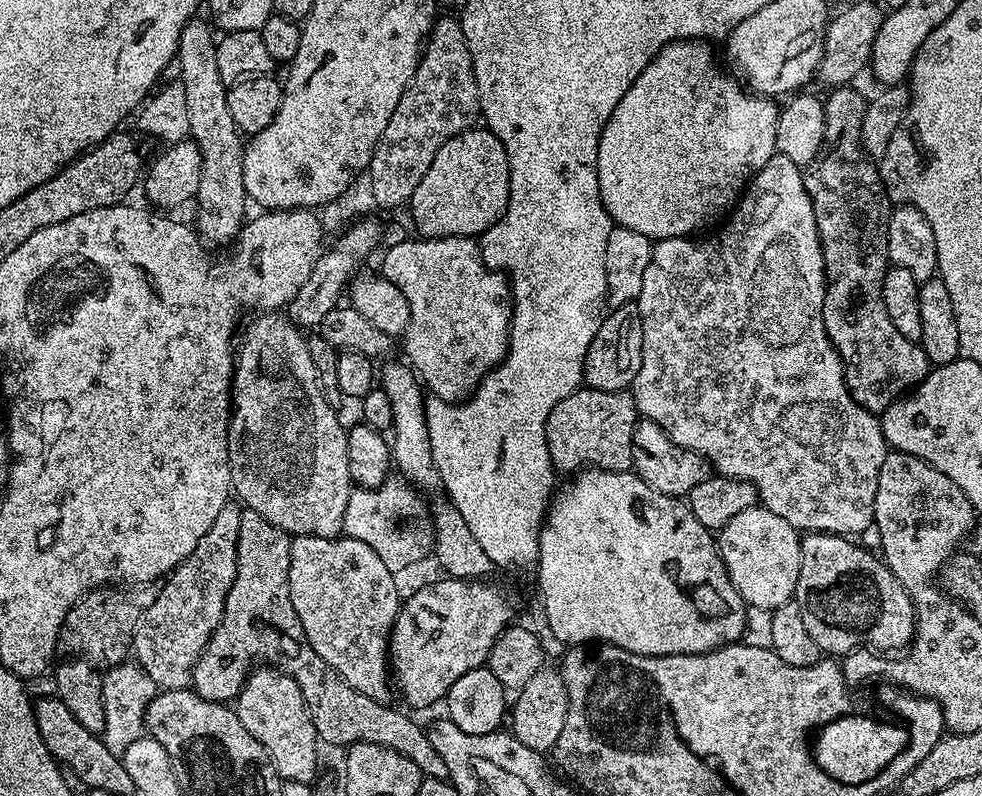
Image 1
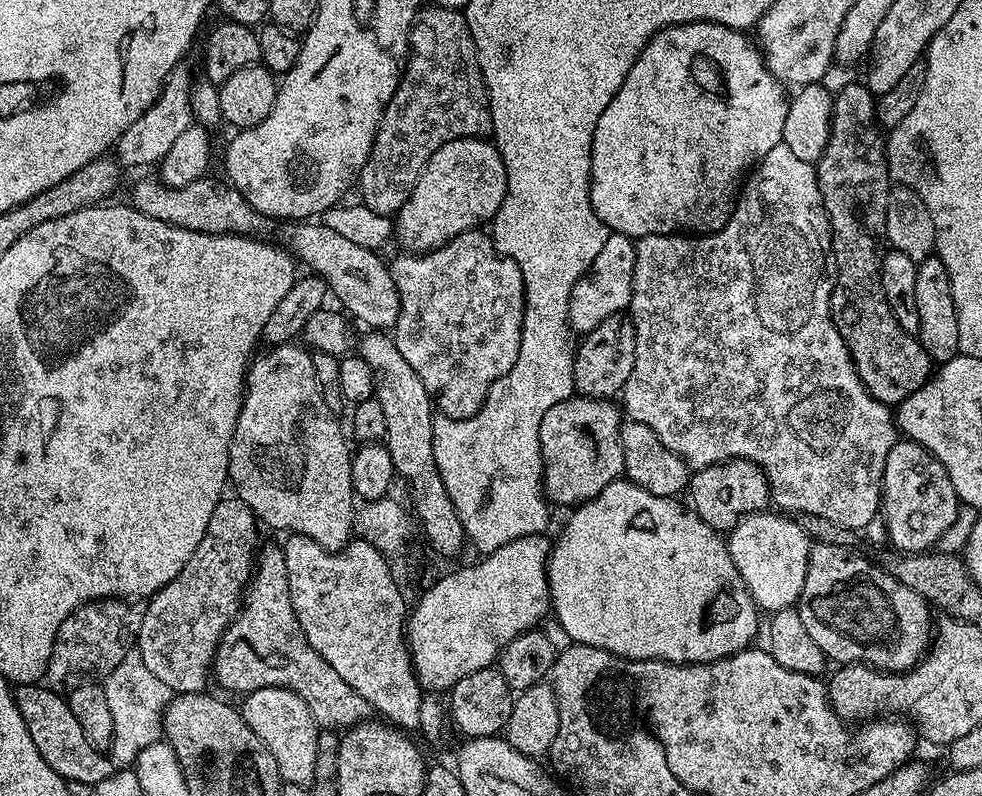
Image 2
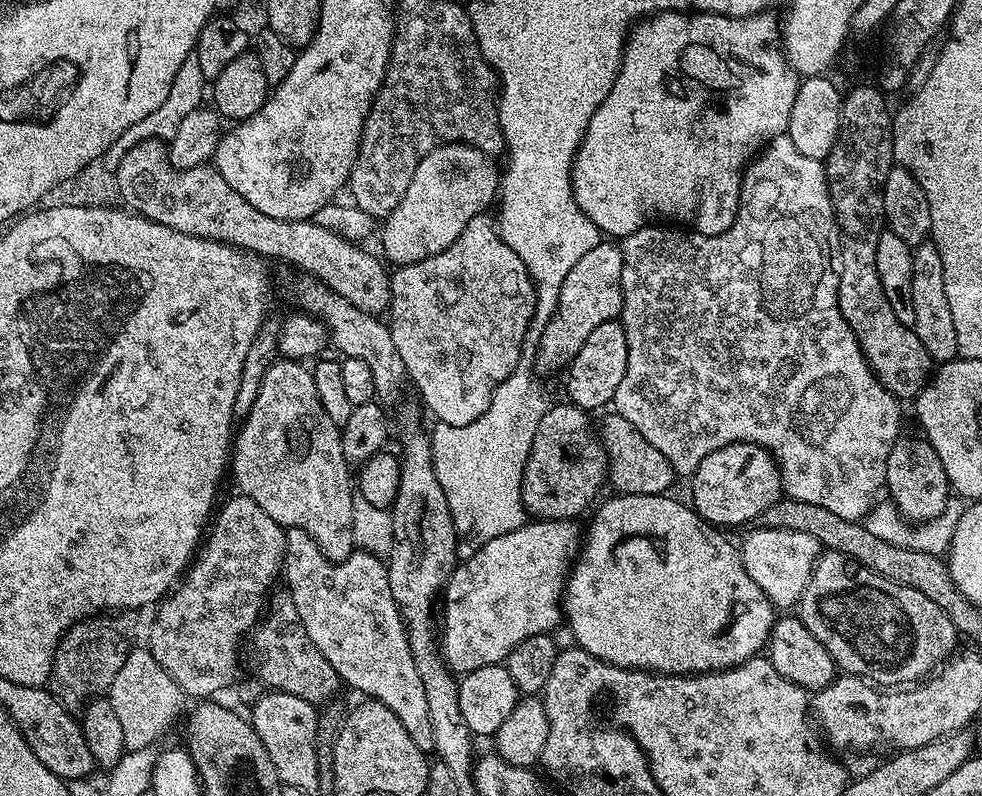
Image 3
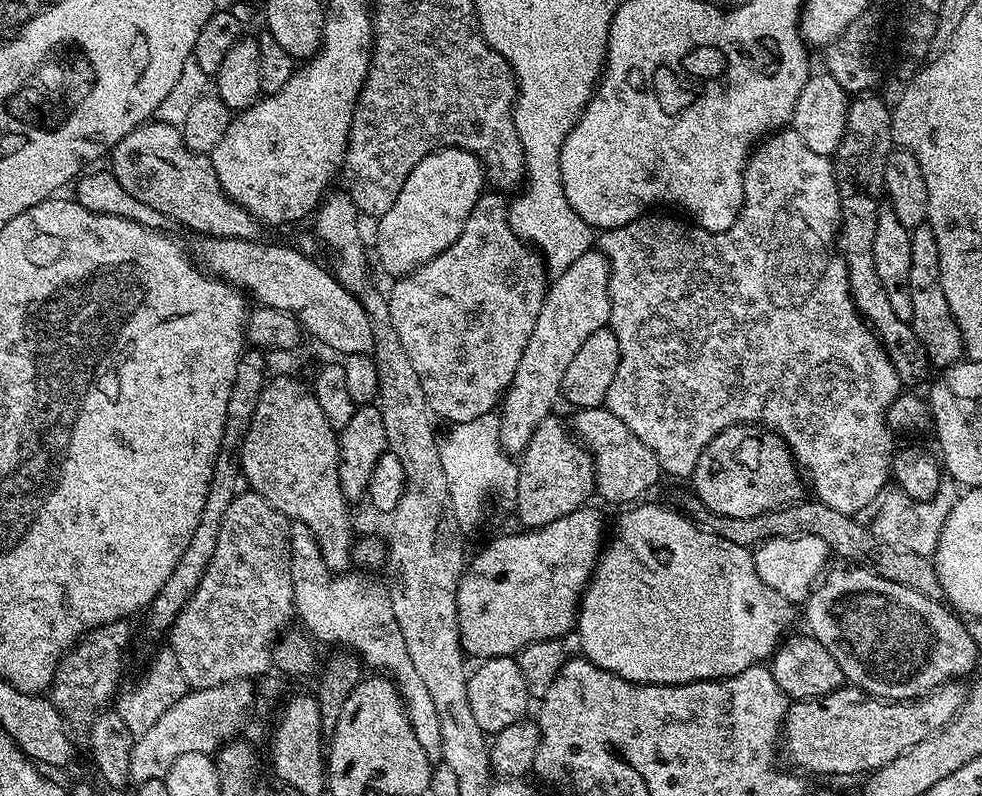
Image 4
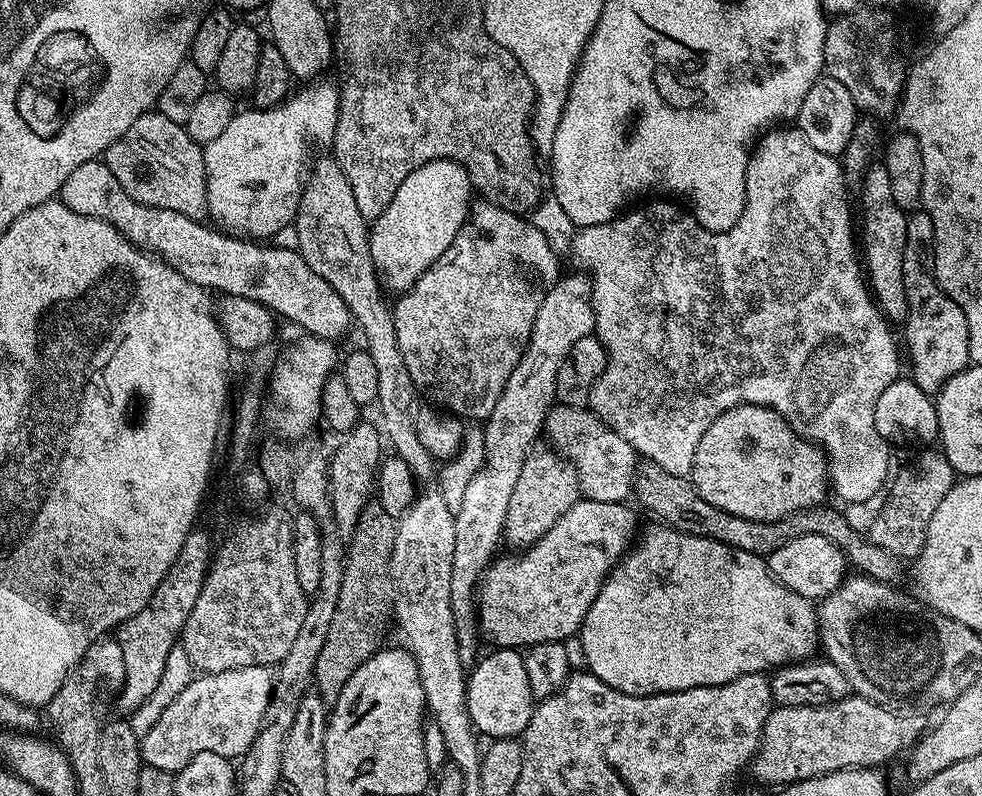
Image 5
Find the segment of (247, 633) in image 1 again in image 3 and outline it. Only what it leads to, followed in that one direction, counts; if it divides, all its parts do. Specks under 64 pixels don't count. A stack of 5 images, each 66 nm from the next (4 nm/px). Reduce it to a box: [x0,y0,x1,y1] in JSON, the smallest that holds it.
[250,590,342,706]

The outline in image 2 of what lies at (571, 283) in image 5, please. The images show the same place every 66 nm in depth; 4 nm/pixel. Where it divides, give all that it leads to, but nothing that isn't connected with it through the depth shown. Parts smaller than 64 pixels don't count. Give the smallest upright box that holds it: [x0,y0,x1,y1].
[568,232,636,333]

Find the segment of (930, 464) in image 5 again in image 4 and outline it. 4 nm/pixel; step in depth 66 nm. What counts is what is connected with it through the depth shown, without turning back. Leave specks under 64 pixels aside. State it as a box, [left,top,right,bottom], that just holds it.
[871,476,959,557]

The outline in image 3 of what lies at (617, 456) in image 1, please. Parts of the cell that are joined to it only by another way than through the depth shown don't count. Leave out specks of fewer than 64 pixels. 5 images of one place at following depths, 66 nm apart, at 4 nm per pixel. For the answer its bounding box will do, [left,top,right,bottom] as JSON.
[522,402,608,520]

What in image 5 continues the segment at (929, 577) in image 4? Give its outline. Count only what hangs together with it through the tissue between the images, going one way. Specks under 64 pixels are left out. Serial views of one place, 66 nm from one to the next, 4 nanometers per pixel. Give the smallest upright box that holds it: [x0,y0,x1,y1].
[632,462,901,582]

